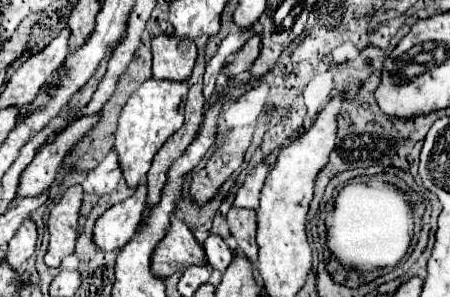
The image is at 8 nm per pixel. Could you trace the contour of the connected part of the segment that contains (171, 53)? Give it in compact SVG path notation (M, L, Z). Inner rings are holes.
M158 35L152 39L154 55L154 79L182 83L192 75L198 59L198 49L194 41L176 41L168 35Z

